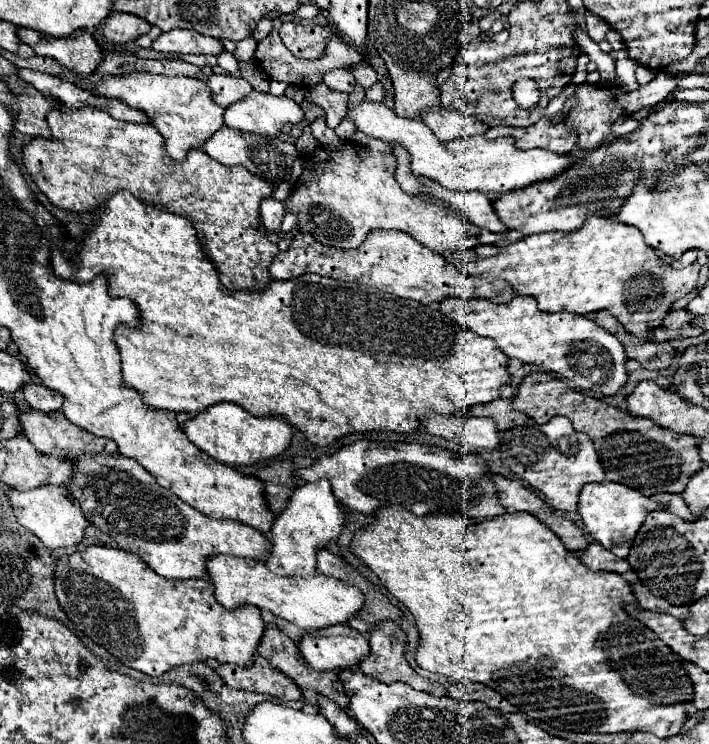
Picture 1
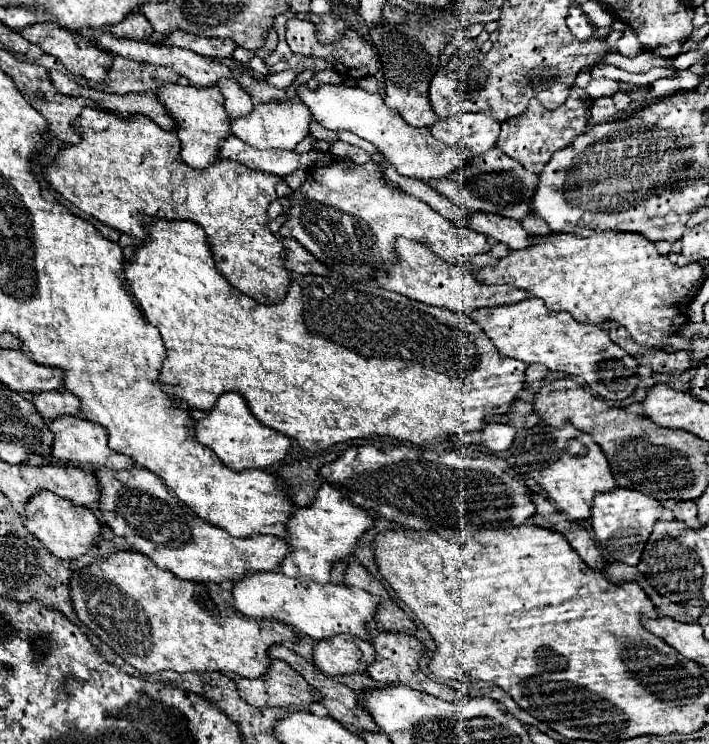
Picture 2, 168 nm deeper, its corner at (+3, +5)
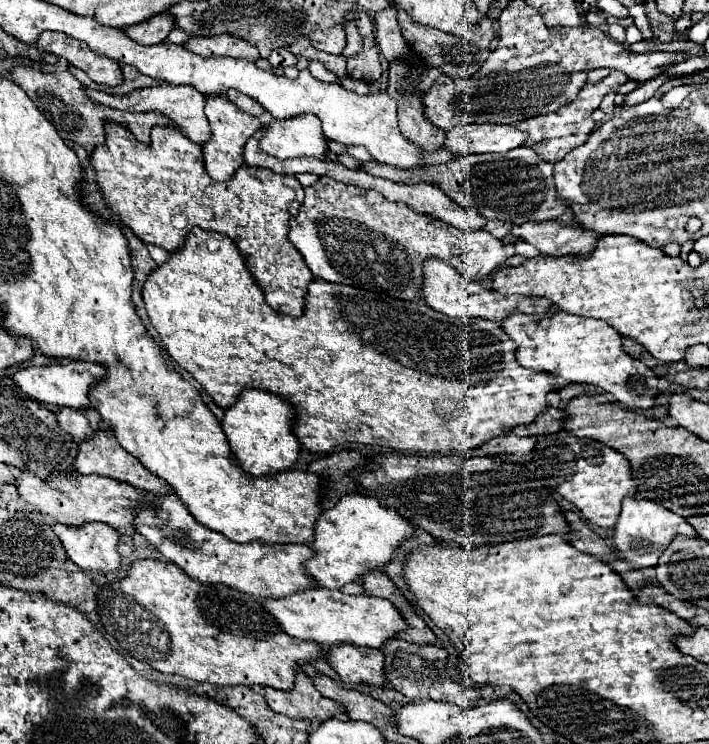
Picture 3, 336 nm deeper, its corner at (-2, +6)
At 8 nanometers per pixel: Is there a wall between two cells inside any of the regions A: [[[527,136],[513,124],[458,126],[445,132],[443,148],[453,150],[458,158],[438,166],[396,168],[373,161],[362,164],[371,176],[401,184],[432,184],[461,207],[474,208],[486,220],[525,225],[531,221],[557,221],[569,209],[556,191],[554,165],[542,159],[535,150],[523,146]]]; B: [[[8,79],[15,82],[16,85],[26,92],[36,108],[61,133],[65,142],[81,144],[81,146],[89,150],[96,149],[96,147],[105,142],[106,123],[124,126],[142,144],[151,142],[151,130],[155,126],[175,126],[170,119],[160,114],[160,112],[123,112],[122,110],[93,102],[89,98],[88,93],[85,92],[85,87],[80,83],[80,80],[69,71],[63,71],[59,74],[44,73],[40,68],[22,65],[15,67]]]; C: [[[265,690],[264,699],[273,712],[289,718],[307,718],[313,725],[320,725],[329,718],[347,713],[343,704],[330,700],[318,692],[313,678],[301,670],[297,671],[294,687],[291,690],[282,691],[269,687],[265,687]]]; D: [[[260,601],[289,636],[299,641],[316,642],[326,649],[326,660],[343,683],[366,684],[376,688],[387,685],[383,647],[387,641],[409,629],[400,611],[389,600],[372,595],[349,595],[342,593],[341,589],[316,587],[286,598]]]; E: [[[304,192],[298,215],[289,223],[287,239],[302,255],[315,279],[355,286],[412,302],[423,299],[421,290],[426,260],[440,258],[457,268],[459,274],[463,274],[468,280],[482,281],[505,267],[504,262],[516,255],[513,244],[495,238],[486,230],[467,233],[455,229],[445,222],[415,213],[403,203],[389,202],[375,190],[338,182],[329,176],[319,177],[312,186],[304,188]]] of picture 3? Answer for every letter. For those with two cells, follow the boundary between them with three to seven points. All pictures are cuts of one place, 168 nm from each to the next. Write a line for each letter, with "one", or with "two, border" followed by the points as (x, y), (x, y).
A: two, border (522, 145), (502, 153), (466, 153), (459, 155)
B: one
C: one
D: two, border (325, 648), (347, 642), (368, 648), (382, 649)
E: one

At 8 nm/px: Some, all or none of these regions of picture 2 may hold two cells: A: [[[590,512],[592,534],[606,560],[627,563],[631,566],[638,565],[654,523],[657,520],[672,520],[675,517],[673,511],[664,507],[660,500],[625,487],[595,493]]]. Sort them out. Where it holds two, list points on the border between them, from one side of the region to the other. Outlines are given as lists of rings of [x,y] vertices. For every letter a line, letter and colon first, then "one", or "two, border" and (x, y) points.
A: one

